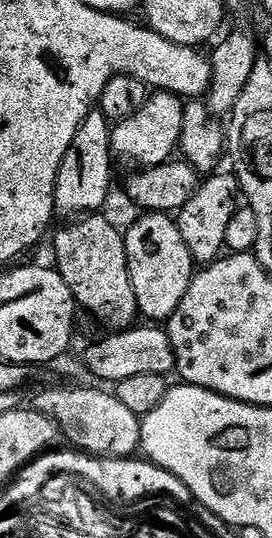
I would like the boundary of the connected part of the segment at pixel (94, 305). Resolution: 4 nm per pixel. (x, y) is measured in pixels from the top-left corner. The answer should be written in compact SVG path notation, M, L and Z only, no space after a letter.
M87 215L76 225L67 225L55 237L54 268L63 276L69 287L76 306L88 309L95 317L100 317L115 331L126 331L136 324L139 305L135 302L133 287L127 289L131 280L129 267L123 269L123 260L127 258L127 243L119 245L124 238L118 224L106 221L103 215Z

